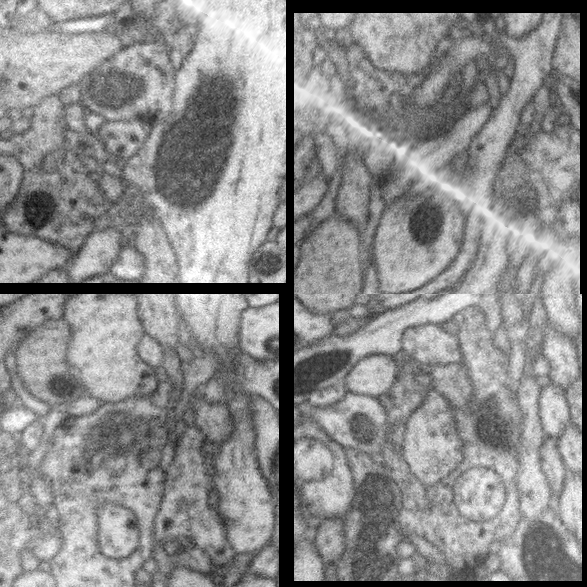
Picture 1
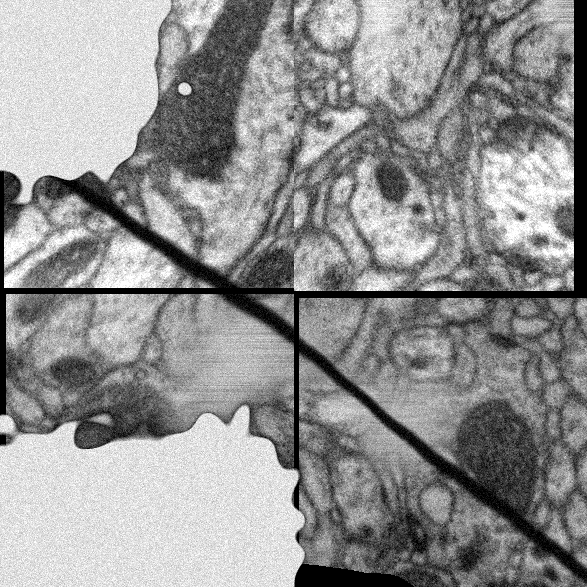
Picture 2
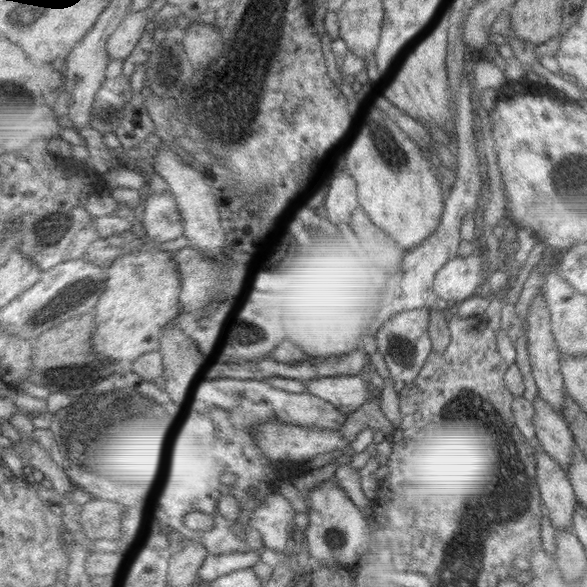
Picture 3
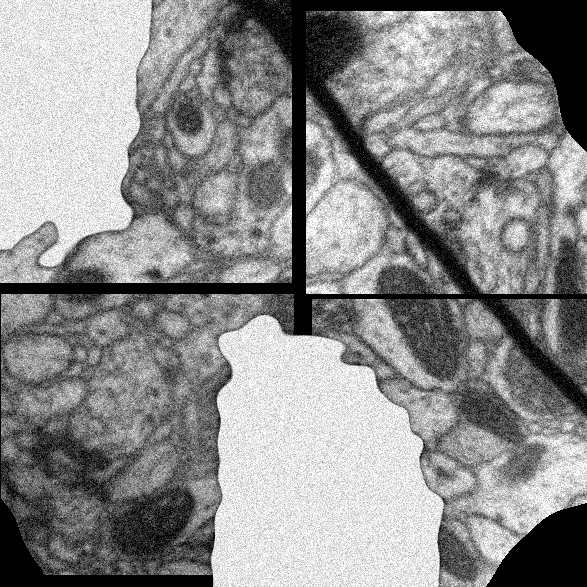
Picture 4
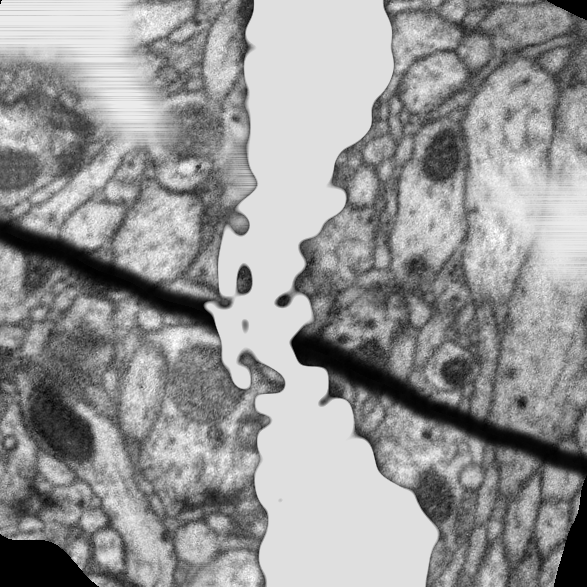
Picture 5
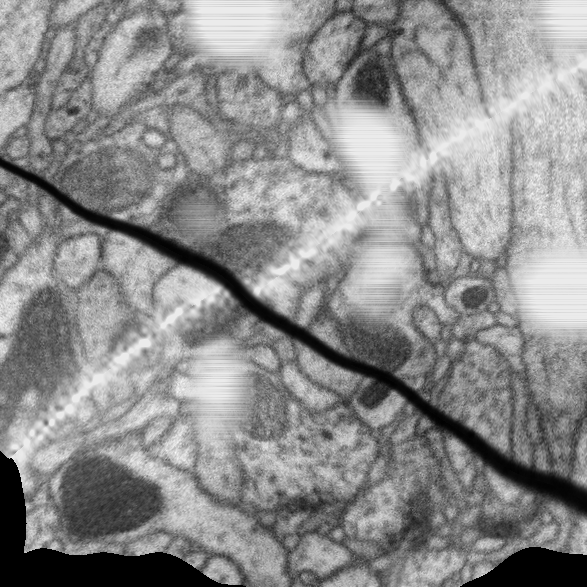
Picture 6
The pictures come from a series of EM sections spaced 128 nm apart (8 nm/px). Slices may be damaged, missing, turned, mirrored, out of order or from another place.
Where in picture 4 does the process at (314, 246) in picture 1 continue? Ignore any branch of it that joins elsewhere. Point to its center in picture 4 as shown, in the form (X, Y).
(345, 227)

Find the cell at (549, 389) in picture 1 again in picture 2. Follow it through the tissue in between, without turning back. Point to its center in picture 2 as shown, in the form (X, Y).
(560, 483)

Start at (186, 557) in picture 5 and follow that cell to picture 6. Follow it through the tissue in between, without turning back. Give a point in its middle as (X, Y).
(318, 556)

